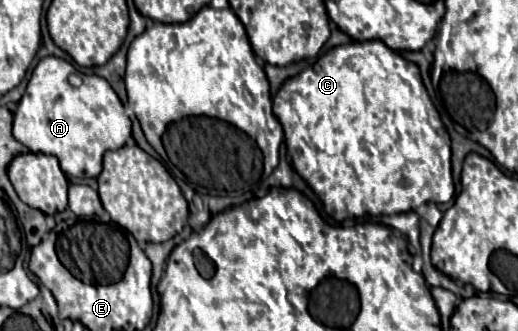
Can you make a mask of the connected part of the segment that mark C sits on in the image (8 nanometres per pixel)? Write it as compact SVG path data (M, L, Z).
M353 41L347 45L333 47L320 56L313 67L301 71L299 75L287 79L281 89L277 91L273 99L273 111L279 123L285 131L285 145L287 153L291 155L293 169L309 183L309 187L319 195L323 201L325 213L329 213L333 219L343 221L347 217L363 217L363 215L393 215L403 211L413 211L423 203L447 203L455 195L455 185L451 167L451 139L445 129L445 125L439 119L439 111L435 111L435 105L431 103L427 89L423 87L419 67L407 59L403 59L397 51L389 49L383 41Z

